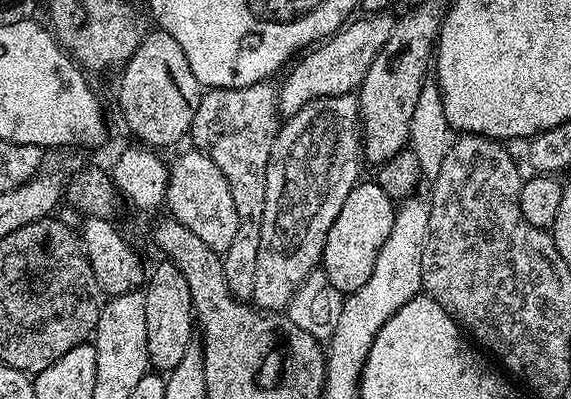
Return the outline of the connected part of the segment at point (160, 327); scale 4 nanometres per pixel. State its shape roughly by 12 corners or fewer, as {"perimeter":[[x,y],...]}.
{"perimeter":[[150,268],[145,283],[147,361],[172,371],[197,320],[181,269]]}

